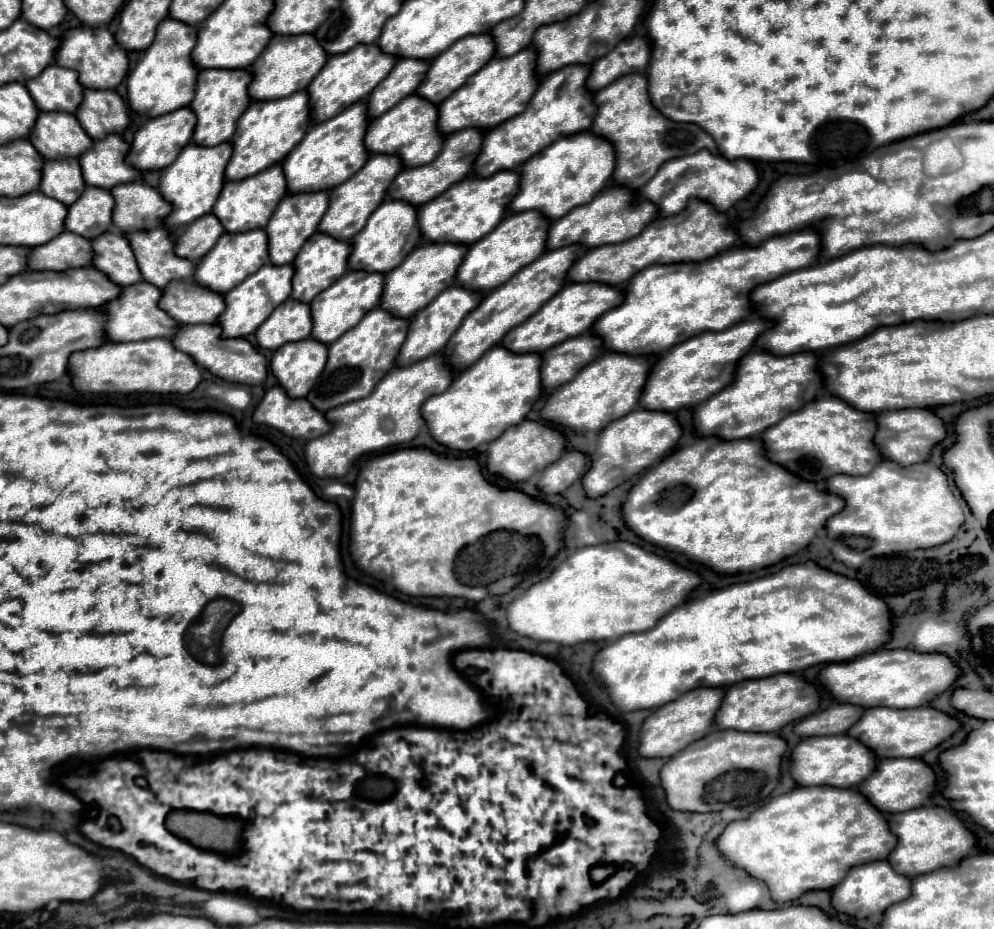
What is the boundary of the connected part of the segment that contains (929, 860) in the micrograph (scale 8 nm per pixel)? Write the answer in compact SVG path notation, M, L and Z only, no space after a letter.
M938 805L894 813L888 817L888 823L890 831L898 837L898 845L890 853L888 861L898 873L906 877L932 873L934 869L942 869L942 865L958 865L958 861L968 857L978 845L978 837L958 819L958 815Z

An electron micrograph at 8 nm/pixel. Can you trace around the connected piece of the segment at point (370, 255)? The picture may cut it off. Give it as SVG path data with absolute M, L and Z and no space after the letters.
M386 199L368 219L366 227L352 237L352 255L350 255L350 269L362 271L378 271L388 273L402 263L402 257L410 253L414 247L420 245L418 241L418 221L414 221L414 213L418 213L416 205L408 201L390 201Z

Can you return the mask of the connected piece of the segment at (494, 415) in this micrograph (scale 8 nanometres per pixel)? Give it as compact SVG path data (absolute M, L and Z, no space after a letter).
M498 345L486 351L470 369L456 375L452 385L422 405L430 435L456 451L470 451L498 439L510 425L520 423L542 395L538 353L506 353Z

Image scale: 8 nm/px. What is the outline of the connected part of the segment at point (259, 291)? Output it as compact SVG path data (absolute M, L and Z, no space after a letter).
M266 263L256 273L246 277L238 287L226 293L226 311L220 317L222 337L246 337L270 317L270 313L290 297L290 277L294 277L294 265L270 265Z

